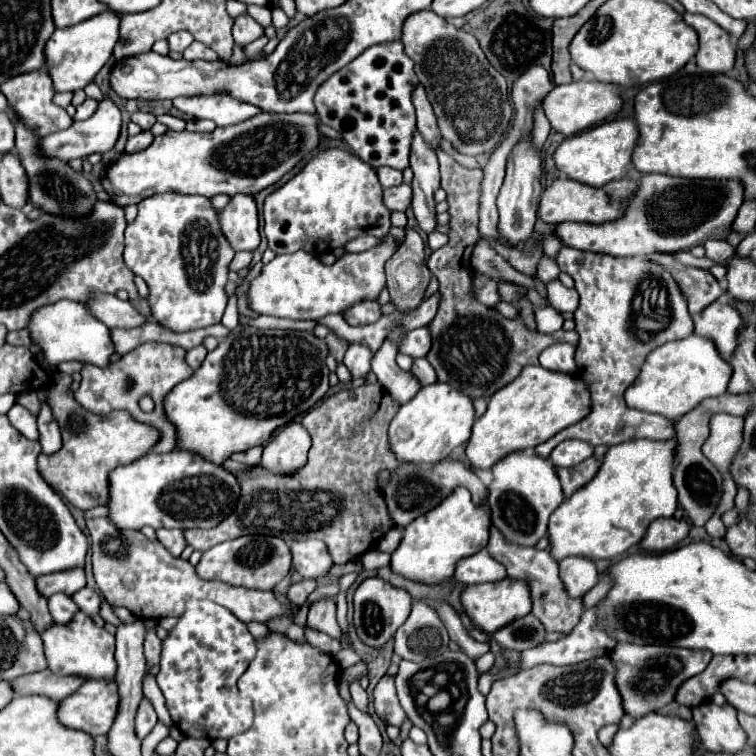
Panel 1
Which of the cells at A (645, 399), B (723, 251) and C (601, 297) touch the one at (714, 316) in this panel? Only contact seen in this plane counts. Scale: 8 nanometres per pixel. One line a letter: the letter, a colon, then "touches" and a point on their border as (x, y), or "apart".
A: touches (713, 345)
B: apart
C: touches (693, 323)

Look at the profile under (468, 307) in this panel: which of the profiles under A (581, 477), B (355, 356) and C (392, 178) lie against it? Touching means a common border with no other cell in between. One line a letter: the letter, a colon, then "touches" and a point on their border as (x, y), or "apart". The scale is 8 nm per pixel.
A: apart
B: apart
C: apart

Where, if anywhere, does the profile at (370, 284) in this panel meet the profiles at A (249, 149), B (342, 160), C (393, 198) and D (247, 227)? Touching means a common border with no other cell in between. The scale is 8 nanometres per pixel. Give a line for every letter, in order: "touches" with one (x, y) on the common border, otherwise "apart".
A: apart
B: touches (298, 251)
C: apart
D: apart

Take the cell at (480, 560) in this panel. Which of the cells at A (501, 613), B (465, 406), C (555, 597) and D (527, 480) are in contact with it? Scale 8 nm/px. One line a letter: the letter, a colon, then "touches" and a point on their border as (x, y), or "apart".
A: touches (486, 582)
B: apart
C: touches (497, 561)
D: apart

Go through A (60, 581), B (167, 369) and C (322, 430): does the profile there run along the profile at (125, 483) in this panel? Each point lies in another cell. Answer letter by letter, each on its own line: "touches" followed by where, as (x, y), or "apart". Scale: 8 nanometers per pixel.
A: apart
B: touches (161, 452)
C: touches (226, 515)

